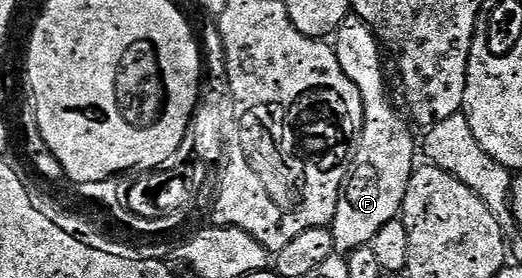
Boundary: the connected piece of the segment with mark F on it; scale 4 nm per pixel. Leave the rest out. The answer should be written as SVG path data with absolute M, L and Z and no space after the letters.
M346 16L334 35L334 49L341 68L361 92L363 109L362 131L356 141L350 175L342 187L342 196L337 200L336 214L330 225L334 252L346 256L371 243L380 226L399 217L416 161L414 138L386 90L380 56L382 48L374 32L358 16Z

